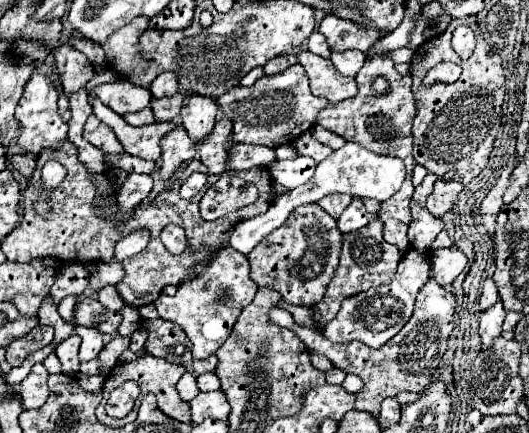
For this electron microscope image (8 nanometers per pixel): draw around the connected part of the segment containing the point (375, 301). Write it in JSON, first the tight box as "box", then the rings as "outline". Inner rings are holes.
{"box":[323,250,429,348],"outline":[[[409,250],[399,262],[399,270],[395,280],[389,286],[377,286],[369,288],[357,296],[351,296],[343,302],[337,318],[327,324],[323,330],[323,336],[329,338],[331,342],[353,342],[359,340],[367,344],[369,348],[381,348],[387,344],[389,338],[393,338],[411,318],[415,298],[419,288],[427,282],[429,278],[429,264],[415,252]]]}

